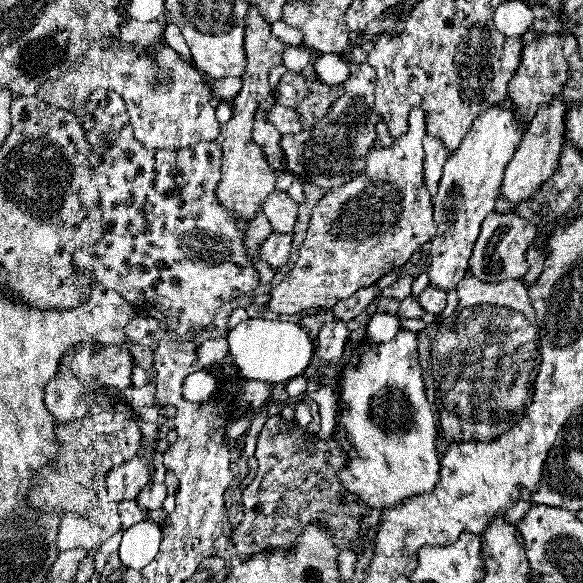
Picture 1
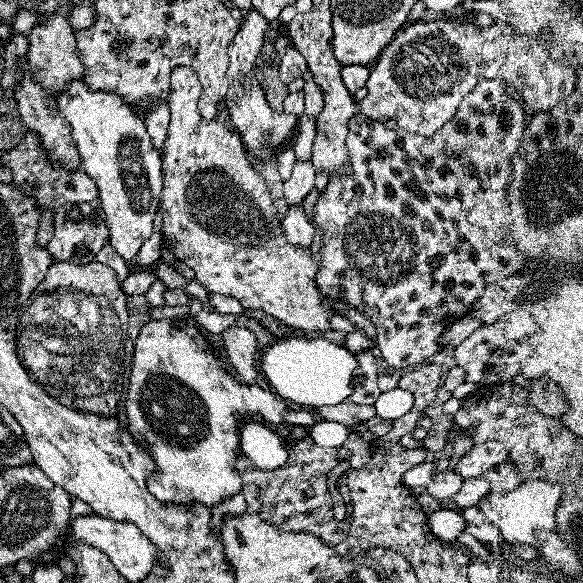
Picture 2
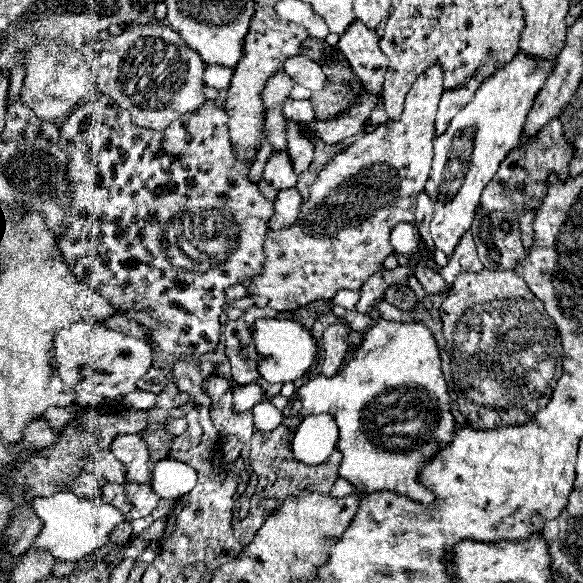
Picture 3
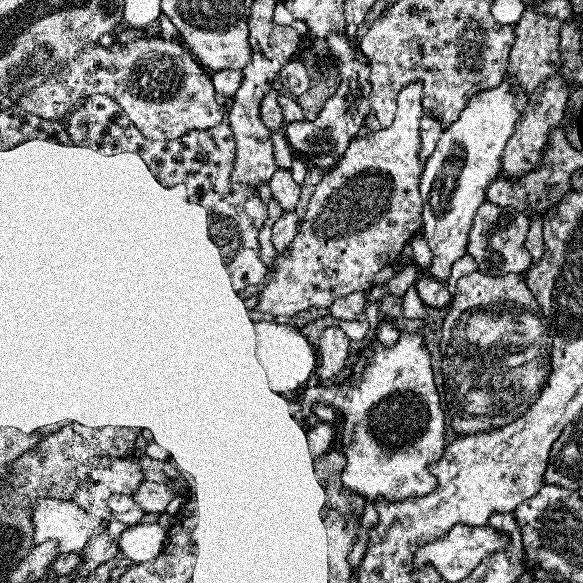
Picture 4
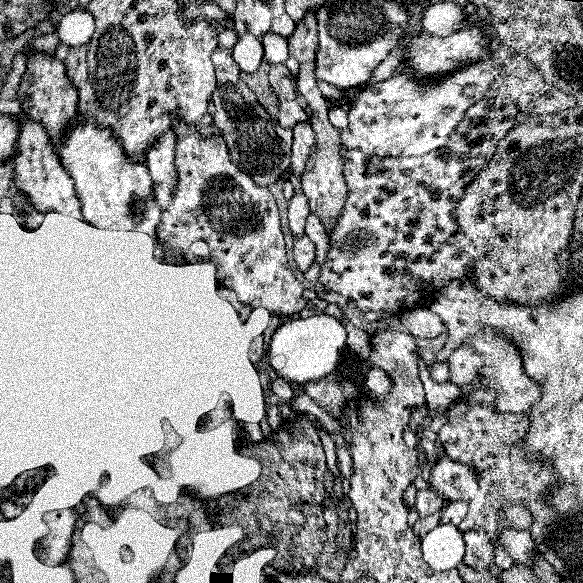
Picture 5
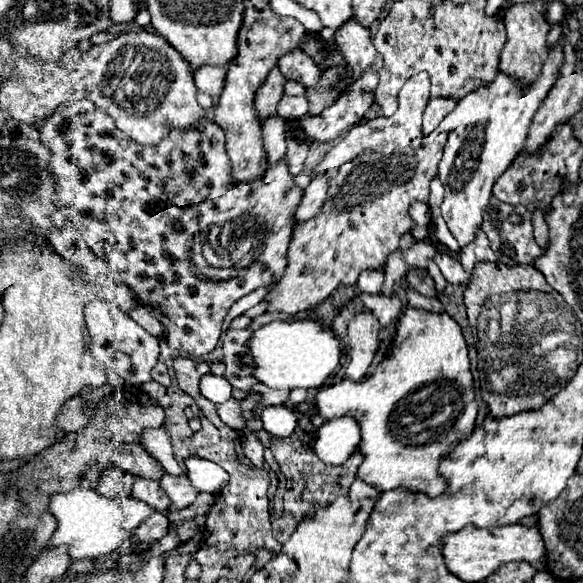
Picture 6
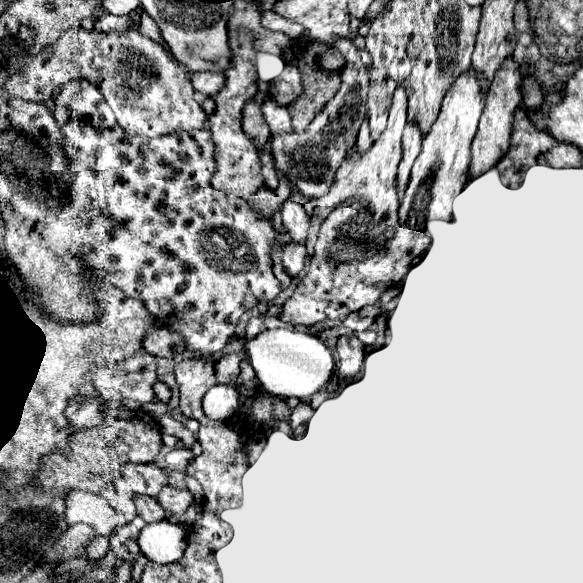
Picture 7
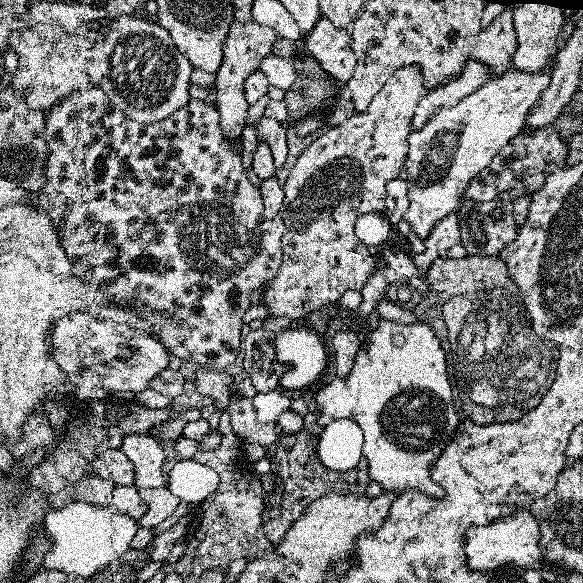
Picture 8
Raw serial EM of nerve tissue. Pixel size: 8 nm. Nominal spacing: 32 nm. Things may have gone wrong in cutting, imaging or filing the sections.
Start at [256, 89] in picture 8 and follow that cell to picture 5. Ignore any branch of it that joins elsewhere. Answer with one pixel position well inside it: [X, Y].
[303, 137]

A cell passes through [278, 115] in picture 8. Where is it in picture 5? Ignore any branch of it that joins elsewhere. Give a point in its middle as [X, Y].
[292, 112]

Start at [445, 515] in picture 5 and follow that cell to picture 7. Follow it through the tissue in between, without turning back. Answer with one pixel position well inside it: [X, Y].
[149, 508]

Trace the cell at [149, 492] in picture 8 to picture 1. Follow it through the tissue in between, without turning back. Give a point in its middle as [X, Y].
[152, 495]

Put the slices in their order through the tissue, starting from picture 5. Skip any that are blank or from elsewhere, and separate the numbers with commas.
5, 1, 7, 4, 2, 6, 3, 8

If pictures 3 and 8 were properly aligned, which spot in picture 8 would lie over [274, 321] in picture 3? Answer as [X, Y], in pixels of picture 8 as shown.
[290, 329]

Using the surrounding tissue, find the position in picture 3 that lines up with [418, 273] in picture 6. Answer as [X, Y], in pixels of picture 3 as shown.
[397, 292]

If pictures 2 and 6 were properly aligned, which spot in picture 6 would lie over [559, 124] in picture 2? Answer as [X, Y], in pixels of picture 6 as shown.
[10, 130]

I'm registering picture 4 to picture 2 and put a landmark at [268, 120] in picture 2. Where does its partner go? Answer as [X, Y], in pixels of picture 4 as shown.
[321, 127]

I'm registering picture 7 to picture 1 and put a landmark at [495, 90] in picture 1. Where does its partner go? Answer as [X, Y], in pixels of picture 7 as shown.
[462, 62]

